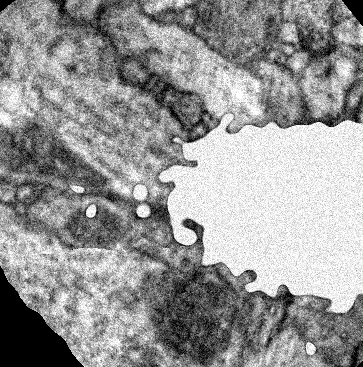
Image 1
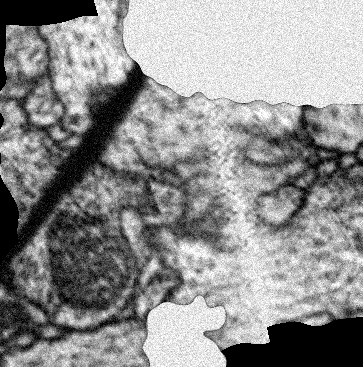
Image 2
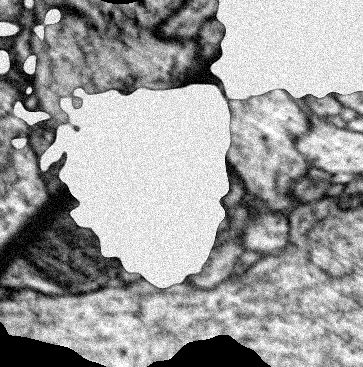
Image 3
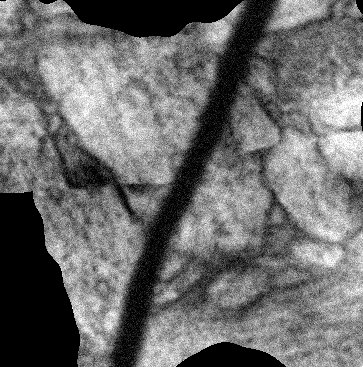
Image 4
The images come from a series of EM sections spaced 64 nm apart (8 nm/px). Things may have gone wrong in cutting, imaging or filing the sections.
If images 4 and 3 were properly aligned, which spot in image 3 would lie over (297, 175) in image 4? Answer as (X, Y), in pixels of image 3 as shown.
(261, 151)

